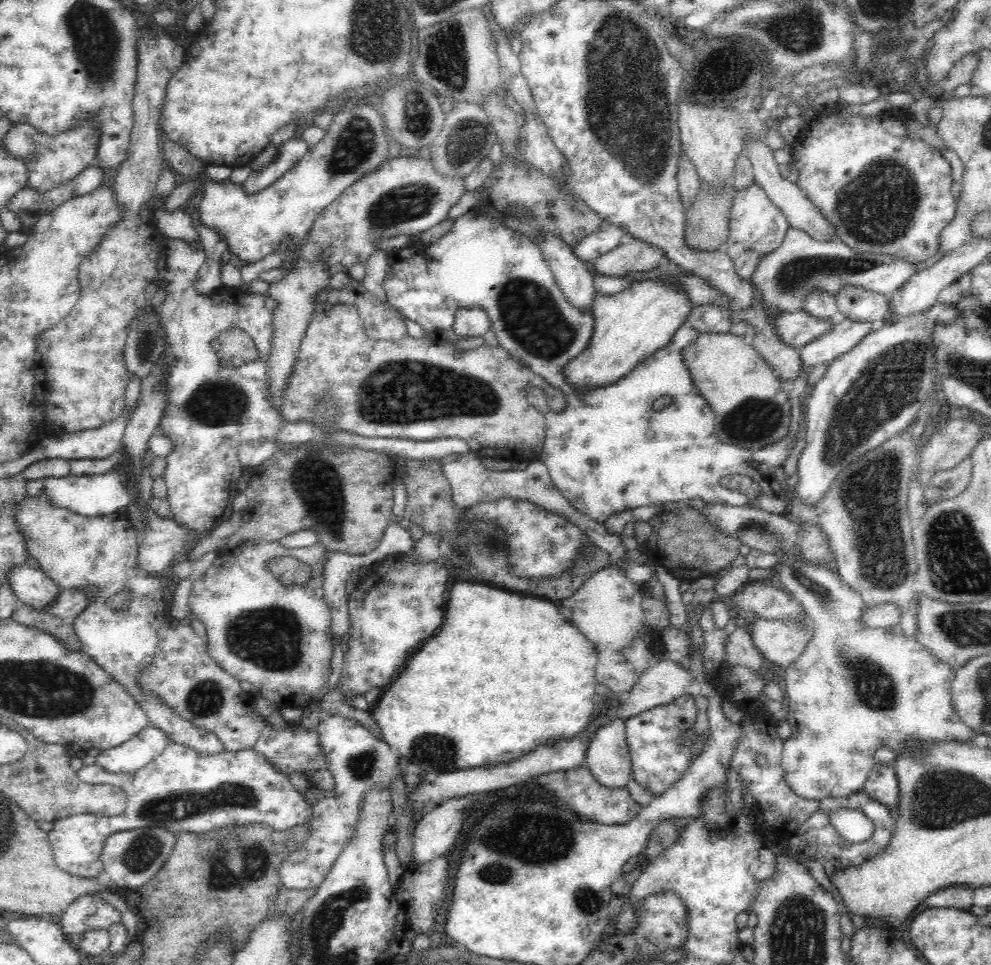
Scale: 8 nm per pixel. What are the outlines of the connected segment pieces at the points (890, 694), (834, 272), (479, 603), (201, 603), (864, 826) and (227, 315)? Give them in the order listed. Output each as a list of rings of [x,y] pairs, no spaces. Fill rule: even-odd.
[[[705,504],[701,509],[702,517],[708,521],[710,527],[718,529],[720,533],[724,533],[726,537],[734,537],[740,539],[744,550],[757,550],[760,552],[776,555],[776,564],[771,568],[773,574],[779,578],[782,588],[790,593],[796,600],[799,600],[805,607],[808,619],[813,624],[813,637],[810,644],[804,649],[804,652],[792,664],[789,664],[785,670],[784,682],[784,703],[788,715],[786,720],[790,722],[792,728],[792,735],[783,742],[783,754],[781,757],[781,766],[784,772],[784,779],[788,783],[788,787],[796,793],[800,798],[808,800],[822,800],[828,797],[838,798],[847,797],[855,792],[862,790],[865,782],[868,780],[868,775],[872,772],[875,766],[875,753],[878,746],[886,744],[888,748],[892,748],[894,753],[900,753],[901,748],[916,744],[918,741],[923,742],[944,742],[944,741],[960,741],[969,742],[975,736],[975,732],[969,730],[961,722],[957,712],[953,708],[951,702],[951,684],[954,680],[954,671],[950,671],[950,665],[938,661],[924,645],[918,643],[914,637],[905,638],[901,634],[892,634],[887,632],[886,629],[872,629],[864,627],[860,614],[867,611],[869,608],[864,605],[860,593],[852,590],[846,583],[840,580],[835,570],[831,566],[820,564],[812,564],[806,562],[800,554],[799,546],[797,543],[797,536],[799,531],[799,524],[788,520],[785,515],[776,515],[756,508],[756,506],[728,506],[722,504]]]
[[[789,228],[783,244],[764,256],[749,279],[754,291],[762,296],[762,304],[771,312],[796,312],[812,292],[828,292],[838,296],[846,288],[860,288],[890,296],[914,274],[914,265],[884,254],[853,252],[844,242],[819,242],[802,230]]]
[[[458,582],[452,586],[450,594],[446,594],[445,601],[444,624],[434,632],[434,636],[426,639],[412,658],[406,660],[406,664],[402,666],[402,672],[393,679],[388,690],[380,695],[369,710],[372,719],[378,725],[378,731],[382,733],[379,738],[388,743],[398,757],[406,759],[412,766],[421,768],[422,772],[436,776],[445,772],[492,768],[492,766],[520,760],[528,756],[530,752],[534,752],[536,748],[540,748],[540,745],[543,747],[556,741],[567,741],[578,737],[588,728],[596,716],[592,699],[596,695],[597,687],[595,677],[597,652],[586,636],[576,630],[576,626],[558,612],[558,606],[552,604],[552,600],[530,598],[530,596],[522,596],[516,592],[490,588],[482,584]]]
[[[279,541],[271,543],[261,542],[257,545],[240,545],[233,549],[222,549],[218,552],[210,568],[192,583],[189,607],[193,615],[203,622],[206,629],[207,653],[210,655],[210,658],[218,663],[220,668],[224,669],[230,676],[236,678],[236,680],[247,680],[250,684],[253,684],[257,693],[261,694],[269,702],[272,702],[277,709],[301,708],[301,710],[306,710],[313,701],[320,702],[325,694],[330,692],[327,689],[327,683],[331,674],[330,659],[332,658],[332,639],[334,636],[331,629],[331,608],[324,599],[322,580],[322,566],[324,566],[324,560],[328,556],[330,556],[330,551],[320,542],[304,548],[286,548]],[[278,556],[293,556],[293,558],[307,564],[311,570],[310,578],[306,582],[302,582],[302,584],[284,585],[266,569],[266,562],[272,560],[272,558],[278,558]]]
[[[839,808],[829,814],[829,819],[839,836],[848,843],[868,841],[875,830],[871,820],[860,810]]]
[[[165,239],[164,240],[164,254],[162,263],[160,266],[160,271],[157,274],[157,282],[160,283],[166,292],[165,300],[159,309],[160,324],[158,324],[158,329],[164,337],[165,352],[161,355],[161,358],[154,364],[154,368],[150,373],[158,373],[162,375],[162,383],[164,383],[164,389],[166,389],[166,404],[164,404],[164,412],[160,416],[160,422],[158,422],[157,434],[164,435],[168,440],[172,441],[172,452],[165,456],[166,468],[163,479],[166,481],[168,489],[167,500],[170,503],[171,511],[173,514],[173,519],[180,523],[184,528],[191,530],[195,534],[195,540],[206,536],[206,534],[212,533],[222,522],[226,520],[233,520],[237,517],[232,510],[232,501],[239,494],[238,492],[238,479],[244,474],[244,467],[238,459],[238,446],[248,442],[254,441],[271,441],[276,442],[278,440],[276,437],[281,432],[281,428],[284,426],[284,420],[282,420],[282,414],[276,405],[276,397],[271,396],[269,392],[269,372],[267,363],[270,360],[270,354],[272,354],[272,335],[274,332],[273,325],[273,310],[266,307],[266,299],[268,295],[254,294],[246,295],[242,293],[241,288],[228,288],[219,287],[216,288],[215,292],[212,292],[210,296],[204,296],[202,293],[196,291],[194,282],[197,278],[197,273],[199,268],[206,261],[206,256],[204,252],[196,252],[192,248],[188,247],[186,242],[181,239]],[[230,329],[240,329],[246,334],[252,337],[254,341],[258,357],[256,360],[242,364],[241,367],[230,367],[227,364],[220,363],[220,357],[216,356],[216,350],[212,349],[212,341],[220,334],[222,331],[227,331]]]

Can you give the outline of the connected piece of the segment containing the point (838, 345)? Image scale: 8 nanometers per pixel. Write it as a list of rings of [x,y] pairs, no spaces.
[[[840,319],[831,329],[799,349],[800,370],[808,372],[819,365],[830,365],[836,358],[850,352],[866,334],[874,329],[871,322]]]

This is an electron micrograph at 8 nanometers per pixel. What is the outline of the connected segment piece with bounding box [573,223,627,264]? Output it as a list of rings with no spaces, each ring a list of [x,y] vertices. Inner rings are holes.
[[[604,223],[599,230],[580,240],[580,243],[573,248],[573,254],[584,264],[594,262],[600,256],[617,248],[620,239],[625,234],[627,232],[622,228]]]

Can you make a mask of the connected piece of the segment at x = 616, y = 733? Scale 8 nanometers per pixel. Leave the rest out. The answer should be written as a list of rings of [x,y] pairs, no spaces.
[[[620,717],[610,720],[607,726],[596,730],[587,745],[584,762],[588,771],[592,773],[592,778],[610,789],[627,788],[631,779],[631,759],[625,736],[625,720]]]

